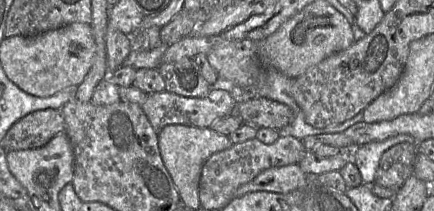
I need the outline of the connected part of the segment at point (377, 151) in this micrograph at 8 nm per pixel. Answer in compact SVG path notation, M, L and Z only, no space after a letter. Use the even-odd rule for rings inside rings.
M399 134L383 141L375 141L354 147L351 161L360 171L363 184L375 182L375 175L382 154L394 145L400 143L416 143L415 139L408 134Z

